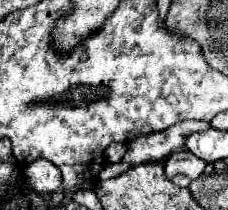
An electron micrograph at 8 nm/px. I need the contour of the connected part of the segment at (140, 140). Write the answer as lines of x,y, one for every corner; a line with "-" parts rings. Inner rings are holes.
181,122
181,124
175,124
173,128
167,128
161,132
137,136
135,140
131,140
127,144
127,152
125,152
123,160
115,162
115,164
107,164
101,170
99,180
119,176
121,172
127,172
131,166
137,166
137,164
161,162
175,150
183,148
185,136
191,136
193,132
203,132
205,128
209,128
207,122

